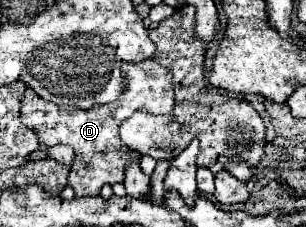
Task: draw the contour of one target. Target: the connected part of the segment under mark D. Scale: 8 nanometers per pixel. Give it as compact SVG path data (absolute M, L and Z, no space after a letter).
M153 58L141 62L141 66L129 66L127 82L123 94L109 104L95 106L91 110L79 110L71 106L57 106L53 102L43 100L35 94L33 88L25 90L23 96L23 112L21 120L25 126L39 132L39 140L45 146L55 144L69 144L75 150L73 170L69 174L69 186L75 190L75 196L97 196L103 184L123 182L125 158L119 154L121 138L119 138L119 124L127 120L133 112L153 112L153 114L169 114L175 106L173 100L173 86L171 86L171 72L169 68L157 64Z

